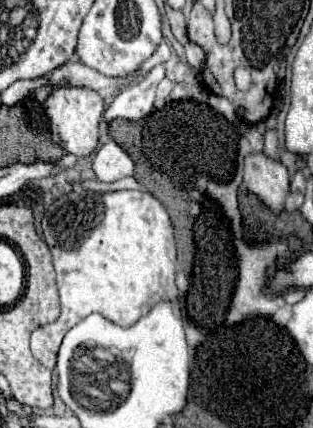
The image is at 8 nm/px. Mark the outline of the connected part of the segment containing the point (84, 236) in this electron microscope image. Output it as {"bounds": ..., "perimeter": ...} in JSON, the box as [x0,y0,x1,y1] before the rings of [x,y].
{"bounds":[31,190,177,370],"perimeter":[[[73,190],[47,208],[43,216],[43,236],[53,254],[57,288],[61,296],[61,316],[57,318],[57,322],[33,330],[31,350],[35,358],[49,370],[55,368],[57,350],[63,336],[91,312],[99,312],[119,326],[131,326],[157,302],[177,298],[173,224],[165,206],[147,190],[117,190],[105,194],[91,190]]]}

